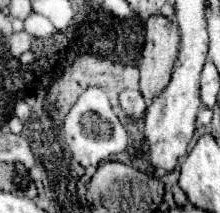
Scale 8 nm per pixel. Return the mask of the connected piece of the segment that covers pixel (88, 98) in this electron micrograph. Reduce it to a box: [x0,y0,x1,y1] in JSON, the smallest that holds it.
[63,88,129,168]

